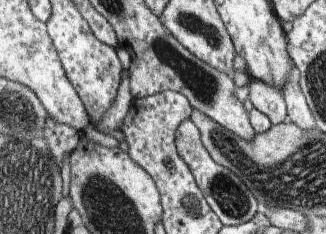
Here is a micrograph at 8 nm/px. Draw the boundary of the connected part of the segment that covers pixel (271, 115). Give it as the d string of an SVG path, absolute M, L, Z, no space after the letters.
M253 80L249 82L247 98L252 102L253 108L257 108L271 120L272 125L288 120L287 106L283 94L277 88L265 82Z

